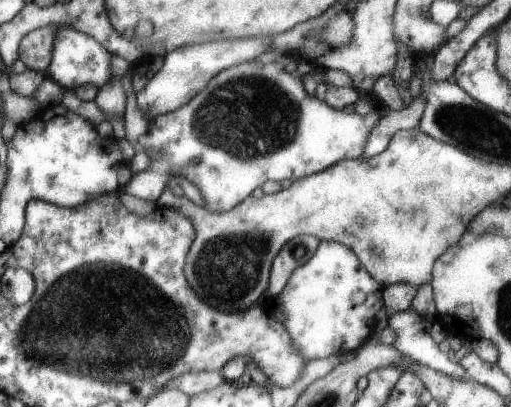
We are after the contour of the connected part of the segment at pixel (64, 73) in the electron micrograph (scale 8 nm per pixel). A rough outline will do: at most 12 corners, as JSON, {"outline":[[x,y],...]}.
{"outline":[[60,27],[46,75],[64,90],[101,86],[111,53]]}

